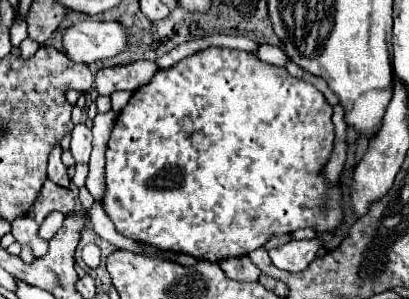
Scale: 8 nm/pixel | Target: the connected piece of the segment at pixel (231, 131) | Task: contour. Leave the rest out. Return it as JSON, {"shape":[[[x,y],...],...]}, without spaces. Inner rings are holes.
{"shape":[[[207,47],[197,51],[191,57],[185,57],[177,65],[169,69],[159,69],[153,79],[139,87],[123,111],[117,115],[115,127],[111,131],[111,139],[107,145],[107,163],[105,163],[105,181],[107,189],[101,199],[101,205],[109,219],[115,223],[115,229],[133,241],[157,247],[161,251],[185,253],[195,259],[205,259],[219,263],[229,257],[247,255],[259,247],[263,247],[271,237],[293,233],[297,229],[311,227],[319,233],[335,231],[343,223],[343,193],[337,183],[325,179],[325,165],[329,163],[333,151],[333,123],[331,123],[333,107],[327,103],[325,95],[315,89],[311,83],[291,77],[283,67],[269,65],[257,59],[251,53],[227,47]]]}

